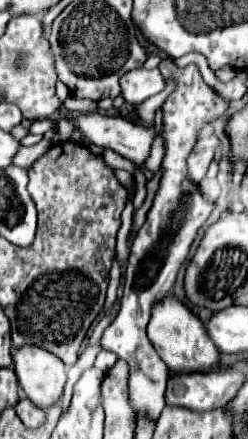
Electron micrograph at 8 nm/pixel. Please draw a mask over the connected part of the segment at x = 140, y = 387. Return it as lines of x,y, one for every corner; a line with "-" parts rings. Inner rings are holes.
164,61
160,63
162,75
176,79
176,91
166,99
162,105
164,111
164,139
166,139
166,157
164,157
164,177
160,181
160,189
154,197
152,209
148,211
146,223
134,237
130,247
130,265
126,271
126,285
120,303
120,313
112,321
112,325
102,335
102,349
114,351
120,359
124,359
130,367
128,377
128,391
130,391
130,405
134,409
134,417
158,421
164,409
164,391
168,381
168,367
154,351
148,335
146,325
152,315
152,307
172,291
176,273
180,265
186,261
190,245
198,227
208,219
212,213
212,203
206,203
200,191
186,179
186,157
192,151
196,137
200,131
210,125
216,117
220,117
228,101
216,95
216,91
202,79
196,65
186,65
184,69
164,69

